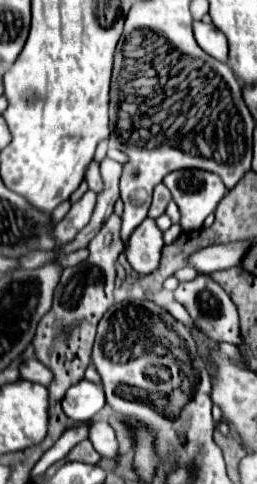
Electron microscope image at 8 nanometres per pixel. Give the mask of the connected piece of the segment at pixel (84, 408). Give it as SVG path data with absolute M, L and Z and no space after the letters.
M81 380L69 388L63 400L63 412L75 422L89 422L105 406L105 392L101 386Z

